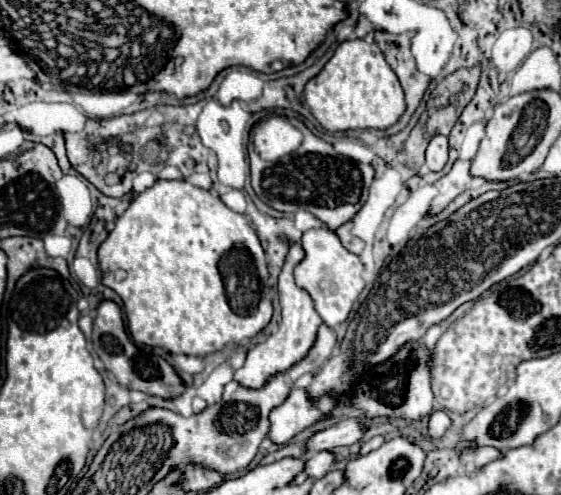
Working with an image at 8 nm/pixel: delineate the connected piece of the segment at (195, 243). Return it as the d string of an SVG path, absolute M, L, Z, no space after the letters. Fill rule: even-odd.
M156 180L154 186L138 194L128 210L118 218L114 230L108 234L108 238L102 242L98 248L98 262L102 270L102 284L112 288L124 302L124 312L128 318L128 328L136 344L146 344L146 346L158 346L164 348L170 354L192 354L192 356L208 356L212 352L222 350L226 344L242 344L256 336L260 330L264 330L272 318L272 290L266 286L268 280L268 266L264 258L264 250L260 246L260 240L256 232L252 230L250 222L246 220L244 214L238 214L230 210L218 196L214 196L208 190L202 190L188 180ZM124 270L126 276L116 280L116 272Z

